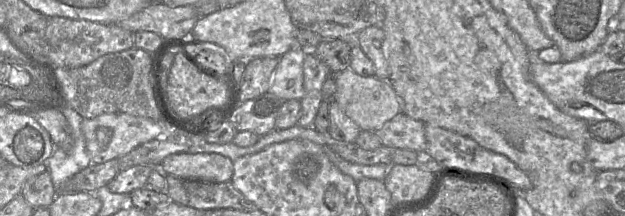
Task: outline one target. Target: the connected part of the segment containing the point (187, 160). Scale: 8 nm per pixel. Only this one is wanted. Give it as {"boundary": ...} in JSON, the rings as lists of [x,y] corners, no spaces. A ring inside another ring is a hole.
{"boundary":[[[219,153],[170,154],[160,166],[166,175],[203,182],[229,182],[234,171],[233,161]]]}

